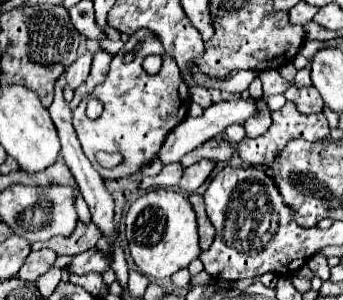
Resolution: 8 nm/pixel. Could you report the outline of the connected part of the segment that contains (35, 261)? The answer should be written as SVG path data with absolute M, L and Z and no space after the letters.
M39 249L39 251L31 251L23 263L23 267L19 269L17 277L23 281L37 281L41 273L47 273L57 261L57 253L51 249Z

